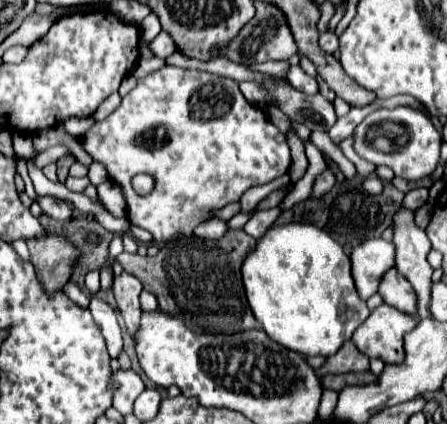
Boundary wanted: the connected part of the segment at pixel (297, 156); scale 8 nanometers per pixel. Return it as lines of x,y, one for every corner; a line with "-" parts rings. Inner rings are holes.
290,130
286,133
286,140
290,150
292,168
289,169
289,175
291,181
297,182
303,177
308,167
308,160
305,154
305,148
303,142
298,138
296,133
291,132

